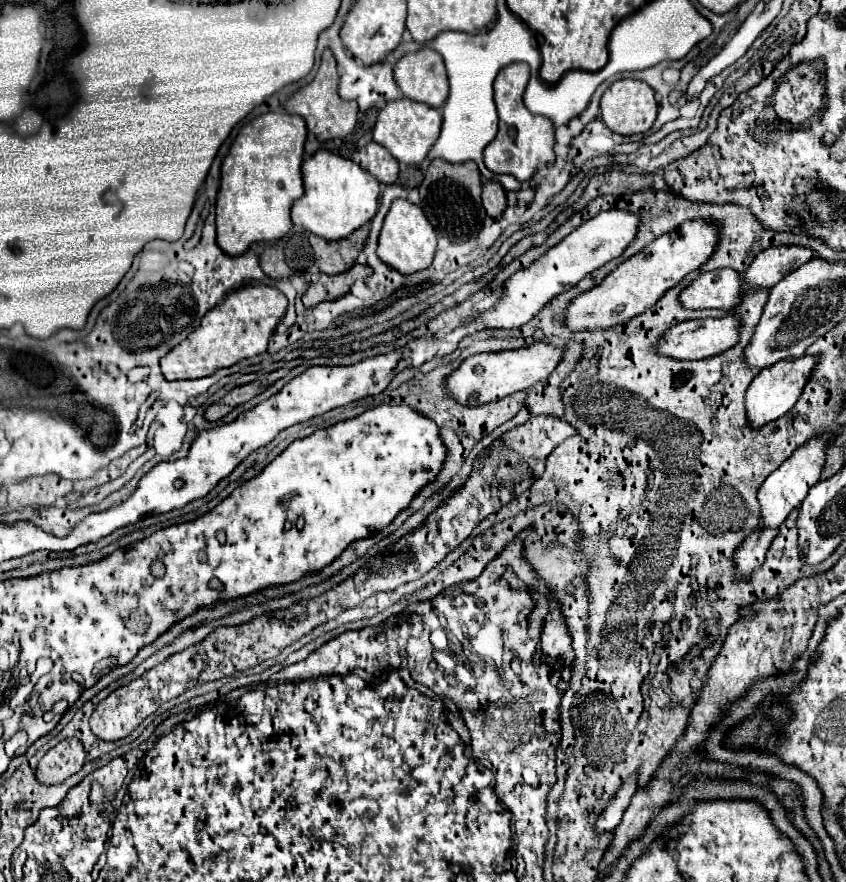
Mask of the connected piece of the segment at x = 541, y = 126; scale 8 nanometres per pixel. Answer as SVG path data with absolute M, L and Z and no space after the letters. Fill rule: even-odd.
M512 63L498 73L494 81L494 101L500 117L500 129L494 141L484 149L484 163L490 171L514 175L518 181L528 181L534 175L538 163L554 163L554 157L556 157L552 151L554 147L552 121L542 115L532 115L522 103L522 95L528 79L530 79L530 67L526 63ZM510 125L518 129L518 135L514 139L506 135Z

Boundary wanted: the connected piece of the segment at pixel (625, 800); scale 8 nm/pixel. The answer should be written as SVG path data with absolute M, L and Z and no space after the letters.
M636 777L624 781L624 785L620 787L620 791L616 791L616 797L612 797L608 801L608 807L598 815L596 819L596 831L614 831L618 827L618 823L622 821L624 809L628 807L632 795L636 793L638 783Z

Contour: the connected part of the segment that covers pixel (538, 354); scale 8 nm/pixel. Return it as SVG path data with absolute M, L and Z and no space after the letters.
M546 341L534 343L518 351L500 351L500 353L478 353L466 357L456 371L444 379L446 393L460 405L484 405L496 399L502 399L510 393L524 391L534 383L546 379L558 361L562 359L562 345L552 345Z

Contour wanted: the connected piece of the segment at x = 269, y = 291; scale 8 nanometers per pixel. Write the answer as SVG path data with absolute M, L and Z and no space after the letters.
M264 283L244 285L232 291L220 305L212 307L212 311L204 315L202 325L190 337L186 337L160 359L164 377L168 381L198 379L212 375L222 367L230 367L242 359L264 353L268 347L268 339L274 333L286 307L288 299L282 295L282 291Z

